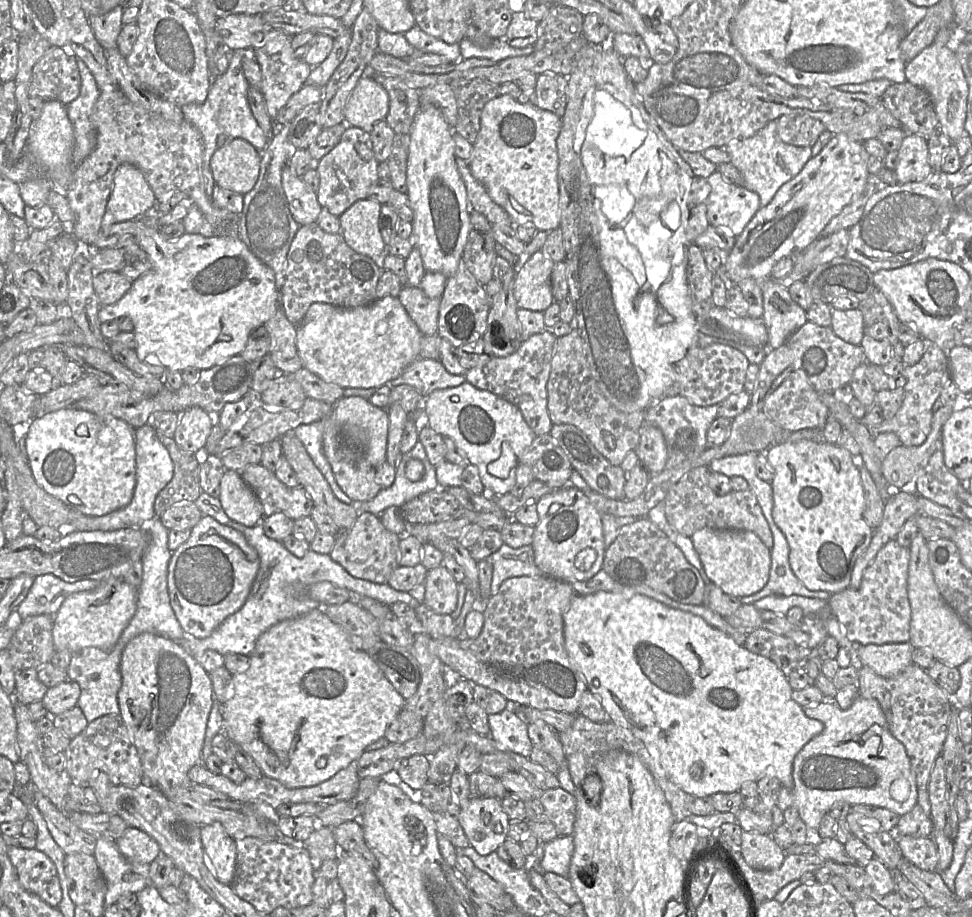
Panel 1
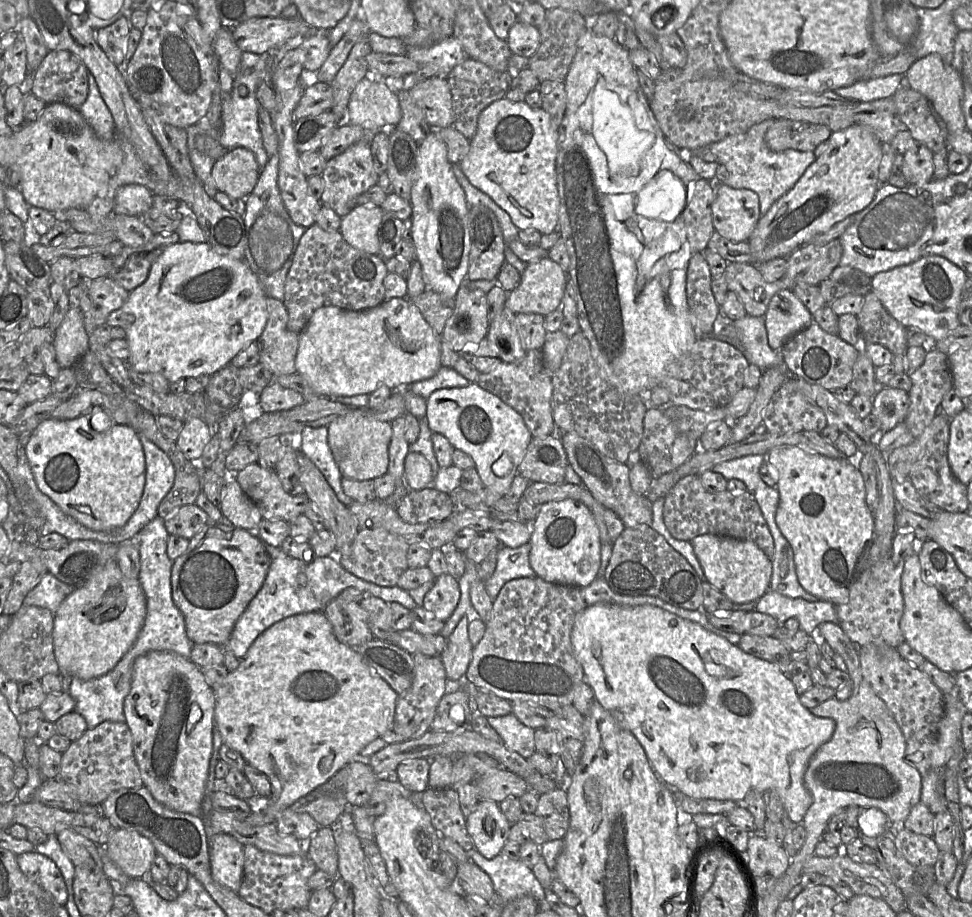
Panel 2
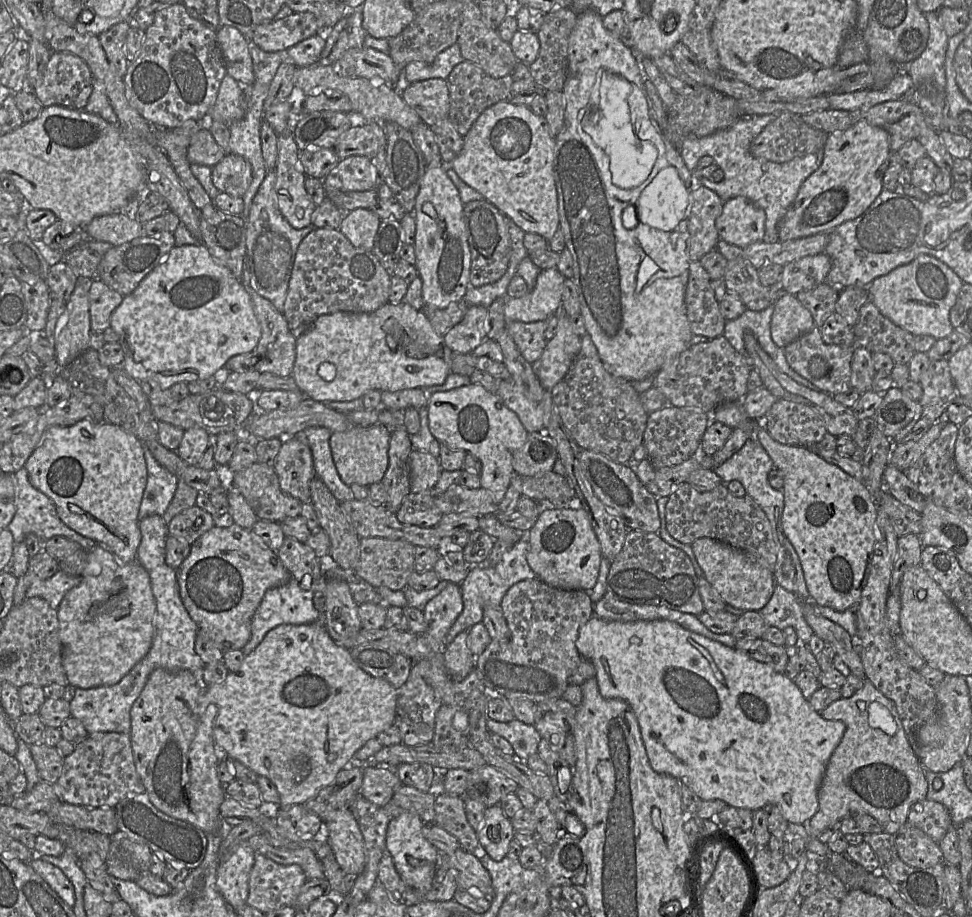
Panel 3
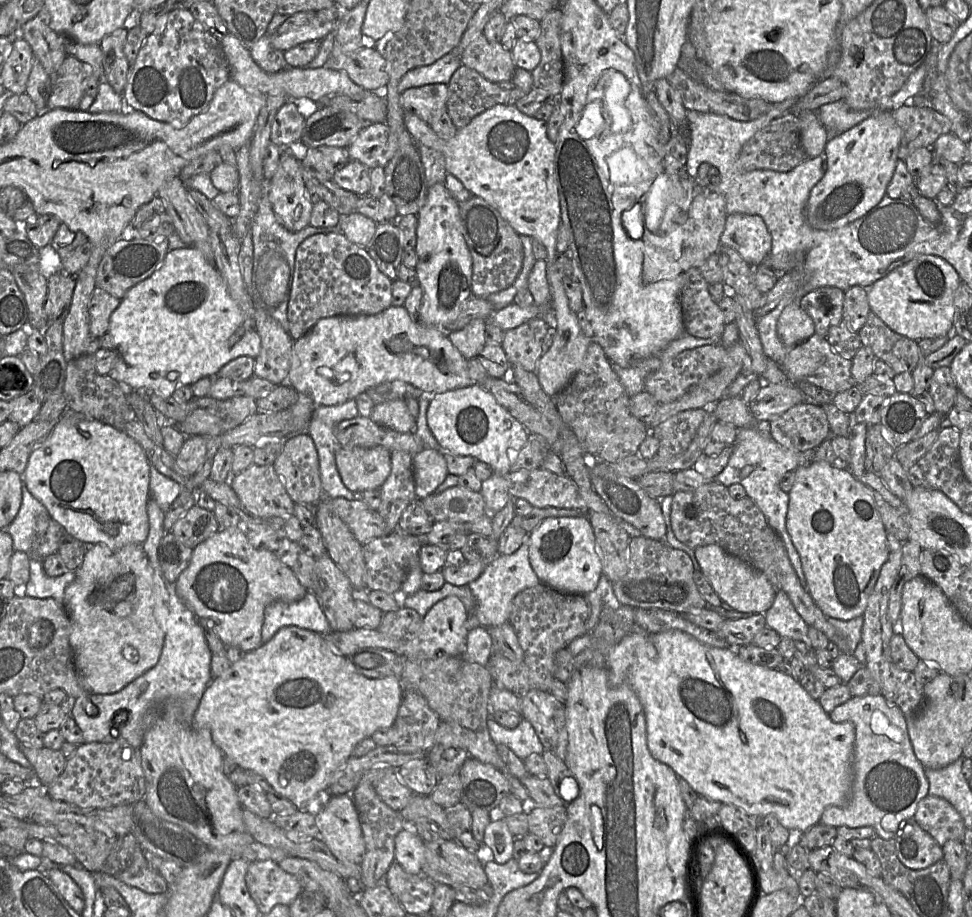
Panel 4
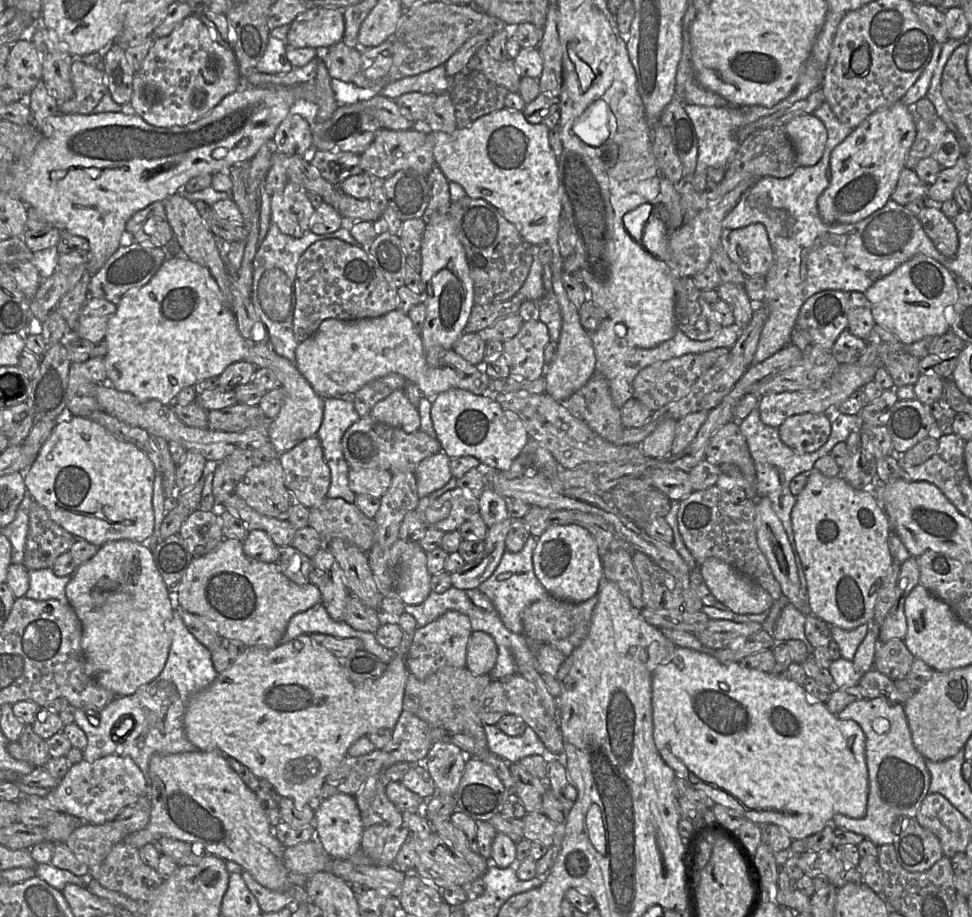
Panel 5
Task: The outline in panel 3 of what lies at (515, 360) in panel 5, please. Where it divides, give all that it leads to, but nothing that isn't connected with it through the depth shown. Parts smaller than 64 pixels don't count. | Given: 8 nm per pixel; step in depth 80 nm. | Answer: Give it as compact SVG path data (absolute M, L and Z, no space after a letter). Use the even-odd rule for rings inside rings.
M547 321L536 322L507 322L506 330L513 339L523 358L533 365L537 365L545 345L545 329Z

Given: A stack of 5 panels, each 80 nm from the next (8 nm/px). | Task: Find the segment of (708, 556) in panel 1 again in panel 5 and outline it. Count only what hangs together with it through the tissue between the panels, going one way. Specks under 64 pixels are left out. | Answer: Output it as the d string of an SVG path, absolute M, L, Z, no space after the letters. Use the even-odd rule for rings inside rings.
M717 558L706 559L699 570L713 596L734 613L760 614L775 602L757 582Z

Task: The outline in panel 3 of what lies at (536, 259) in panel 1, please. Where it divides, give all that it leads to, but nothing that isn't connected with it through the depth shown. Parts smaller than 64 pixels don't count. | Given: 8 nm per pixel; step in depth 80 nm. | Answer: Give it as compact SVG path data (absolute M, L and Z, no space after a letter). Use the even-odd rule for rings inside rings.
M557 268L540 270L533 289L519 298L506 298L506 323L546 321L562 304L565 276Z

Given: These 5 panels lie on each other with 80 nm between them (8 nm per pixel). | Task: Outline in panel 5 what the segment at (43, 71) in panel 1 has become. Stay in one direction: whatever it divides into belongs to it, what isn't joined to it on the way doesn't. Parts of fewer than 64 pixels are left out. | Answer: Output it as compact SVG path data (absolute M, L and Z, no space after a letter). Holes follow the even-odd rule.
M74 59L71 64L73 97L58 105L60 113L93 114L94 108L108 92L104 70Z

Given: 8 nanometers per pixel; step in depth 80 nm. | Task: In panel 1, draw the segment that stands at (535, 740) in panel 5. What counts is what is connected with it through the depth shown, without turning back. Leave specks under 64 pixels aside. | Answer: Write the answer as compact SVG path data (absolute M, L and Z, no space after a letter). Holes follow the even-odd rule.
M509 707L497 714L488 715L489 737L501 752L514 752L529 757L533 744L528 735L528 722L517 716Z

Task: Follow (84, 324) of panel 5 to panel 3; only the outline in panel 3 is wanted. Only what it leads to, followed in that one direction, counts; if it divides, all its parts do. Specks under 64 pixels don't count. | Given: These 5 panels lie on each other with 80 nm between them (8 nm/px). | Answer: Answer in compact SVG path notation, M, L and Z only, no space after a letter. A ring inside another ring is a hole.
M93 278L89 291L89 314L93 332L104 332L110 327L111 314L121 304L124 297L102 280Z

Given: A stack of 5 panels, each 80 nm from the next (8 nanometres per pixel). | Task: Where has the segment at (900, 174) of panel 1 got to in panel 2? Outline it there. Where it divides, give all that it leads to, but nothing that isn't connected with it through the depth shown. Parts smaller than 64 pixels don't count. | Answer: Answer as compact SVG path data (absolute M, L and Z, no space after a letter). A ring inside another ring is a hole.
M924 145L903 154L901 175L908 184L922 186L933 179L933 153Z

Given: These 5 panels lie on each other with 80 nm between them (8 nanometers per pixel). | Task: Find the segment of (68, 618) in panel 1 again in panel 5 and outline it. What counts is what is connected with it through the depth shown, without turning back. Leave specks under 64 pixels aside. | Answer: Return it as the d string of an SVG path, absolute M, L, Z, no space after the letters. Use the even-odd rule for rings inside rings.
M122 539L110 541L99 546L97 553L92 558L82 563L80 566L77 566L74 574L72 574L71 580L65 587L65 594L68 604L73 608L82 624L81 647L84 659L84 671L100 686L109 690L116 696L131 695L135 693L139 687L153 681L162 672L173 639L171 620L174 611L174 599L169 593L156 566L154 554L146 543L138 543L132 540Z

